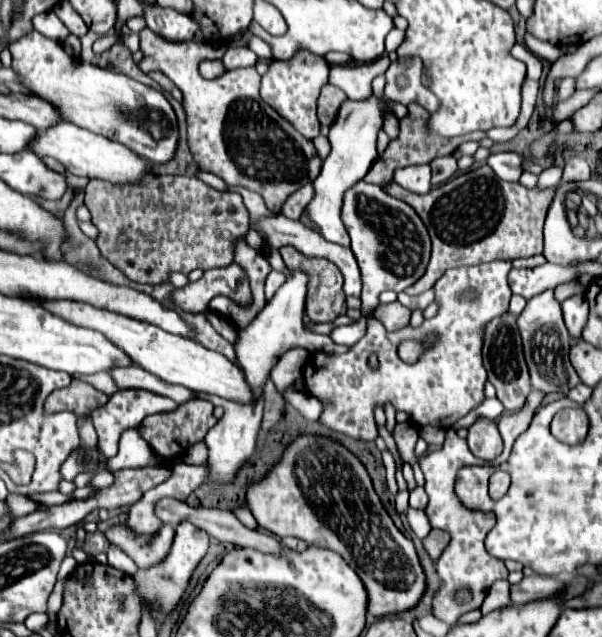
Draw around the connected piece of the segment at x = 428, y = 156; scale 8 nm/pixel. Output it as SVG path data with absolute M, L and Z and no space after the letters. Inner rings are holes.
M410 104L408 106L408 114L400 120L400 134L398 134L398 138L390 140L388 148L384 150L384 154L380 158L376 158L376 162L372 164L372 168L368 170L368 174L364 176L366 182L372 182L376 186L386 188L388 182L394 180L394 170L396 168L412 166L412 164L428 164L436 156L452 154L462 142L482 140L484 138L484 132L474 132L474 134L466 134L466 136L460 136L460 138L440 138L440 136L426 134L426 118L428 118L428 112L422 106L418 106L418 104Z

